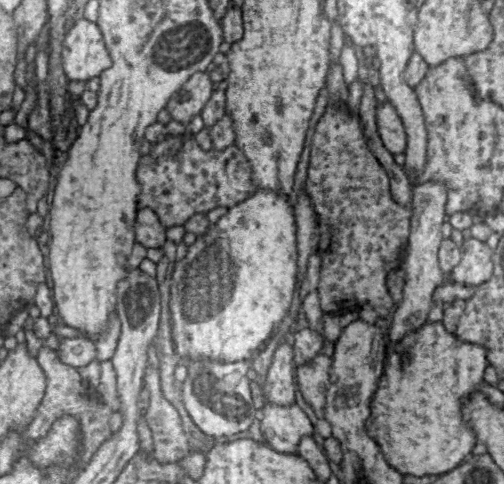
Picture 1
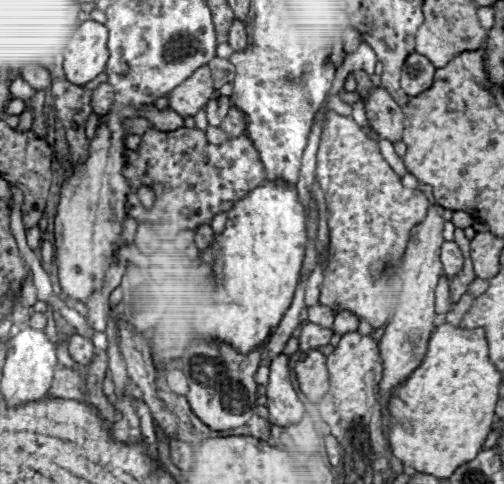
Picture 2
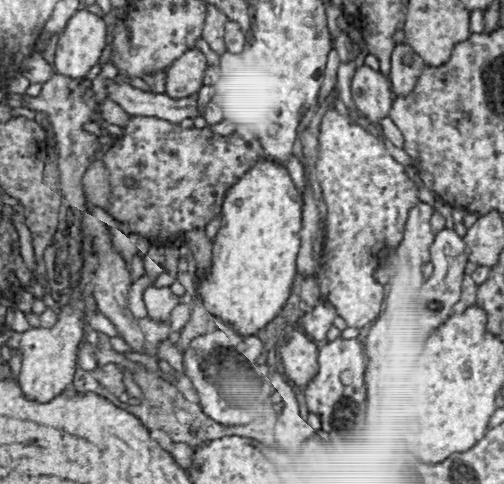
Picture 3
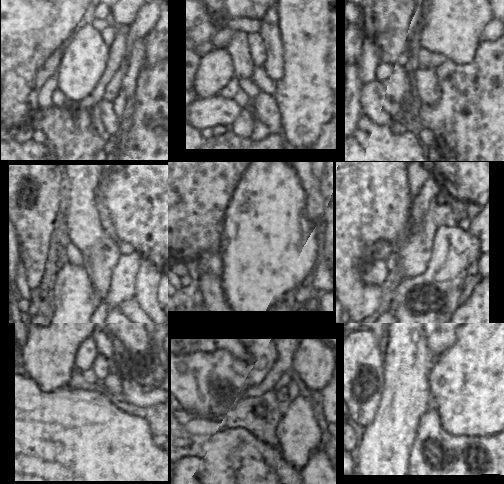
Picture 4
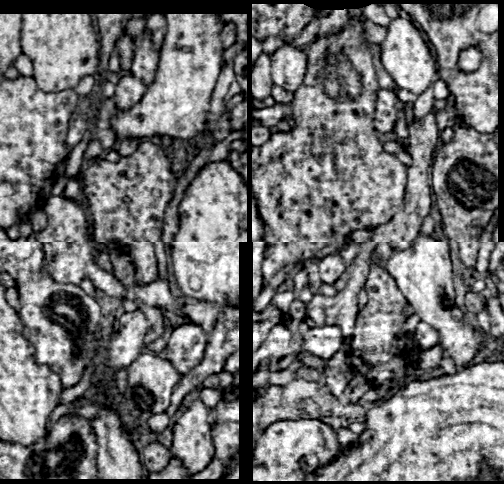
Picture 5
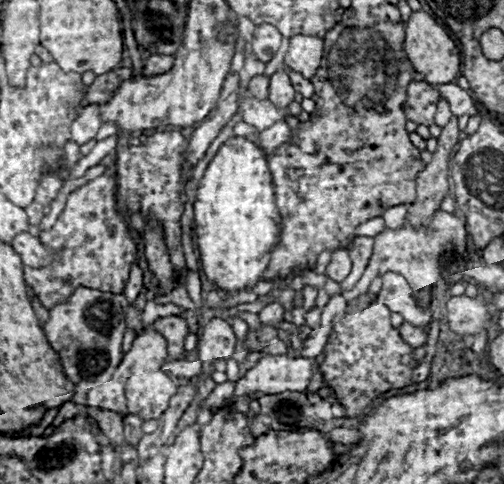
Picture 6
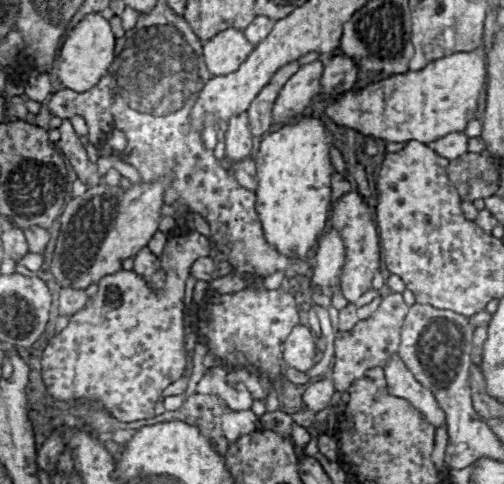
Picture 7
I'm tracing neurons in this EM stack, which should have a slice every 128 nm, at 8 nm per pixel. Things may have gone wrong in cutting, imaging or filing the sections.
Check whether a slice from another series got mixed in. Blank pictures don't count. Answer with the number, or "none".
none

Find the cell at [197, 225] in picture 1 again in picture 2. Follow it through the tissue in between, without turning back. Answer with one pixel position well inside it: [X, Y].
[204, 234]

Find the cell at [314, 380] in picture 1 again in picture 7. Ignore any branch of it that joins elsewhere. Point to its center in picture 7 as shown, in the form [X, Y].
[300, 347]

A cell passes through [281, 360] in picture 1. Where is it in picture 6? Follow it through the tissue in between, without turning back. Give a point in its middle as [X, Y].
[184, 458]

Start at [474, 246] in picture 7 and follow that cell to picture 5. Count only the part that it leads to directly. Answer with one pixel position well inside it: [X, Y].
[69, 258]

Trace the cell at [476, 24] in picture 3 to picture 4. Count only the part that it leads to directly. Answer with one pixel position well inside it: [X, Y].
[496, 29]

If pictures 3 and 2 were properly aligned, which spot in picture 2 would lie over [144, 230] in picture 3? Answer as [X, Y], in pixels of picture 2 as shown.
[153, 237]

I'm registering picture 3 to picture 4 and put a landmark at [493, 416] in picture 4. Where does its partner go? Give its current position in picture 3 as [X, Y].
[470, 432]

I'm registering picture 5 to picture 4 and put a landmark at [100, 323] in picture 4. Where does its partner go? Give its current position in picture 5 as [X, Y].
[413, 311]

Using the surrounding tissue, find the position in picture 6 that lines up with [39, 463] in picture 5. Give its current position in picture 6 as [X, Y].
[36, 473]

